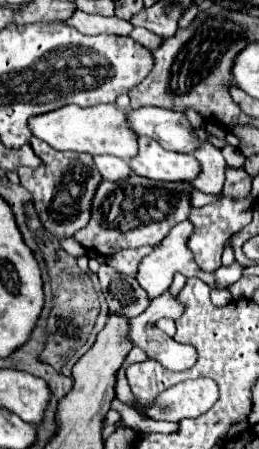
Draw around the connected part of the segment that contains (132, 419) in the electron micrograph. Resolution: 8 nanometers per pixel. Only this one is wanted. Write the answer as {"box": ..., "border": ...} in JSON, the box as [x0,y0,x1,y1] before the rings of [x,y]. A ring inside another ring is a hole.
{"box":[112,398,148,432],"border":[[[114,398],[114,400],[112,400],[112,410],[120,412],[122,422],[124,422],[124,424],[128,424],[130,428],[134,428],[134,430],[146,430],[146,432],[148,432],[148,428],[146,428],[146,426],[148,426],[148,420],[140,418],[140,414],[138,414],[132,406],[122,404],[118,398]]]}

